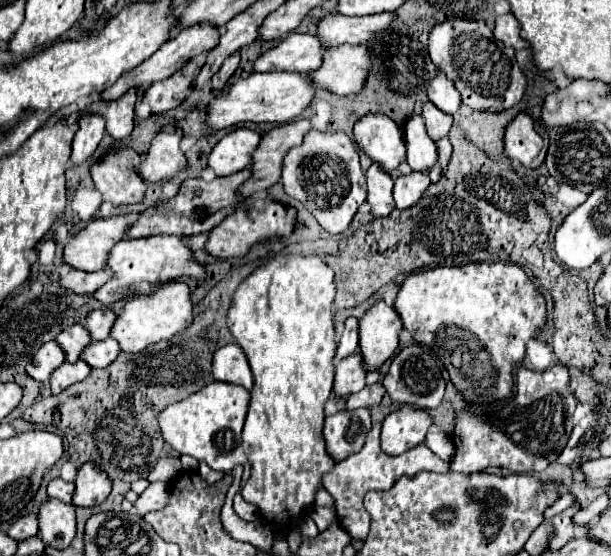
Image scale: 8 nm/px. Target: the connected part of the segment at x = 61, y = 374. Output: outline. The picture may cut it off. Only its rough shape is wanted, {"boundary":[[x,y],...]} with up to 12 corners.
{"boundary":[[85,361],[63,363],[51,373],[53,395],[83,381],[91,367]]}

